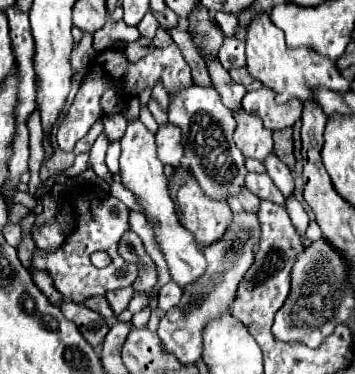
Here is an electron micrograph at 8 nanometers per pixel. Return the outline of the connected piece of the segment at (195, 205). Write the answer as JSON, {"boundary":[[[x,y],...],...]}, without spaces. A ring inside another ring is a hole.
{"boundary":[[[179,167],[179,171],[173,173],[173,181],[169,181],[169,193],[173,197],[179,221],[183,223],[185,229],[189,229],[195,235],[199,247],[209,247],[209,245],[217,243],[219,239],[223,239],[223,235],[227,233],[227,229],[229,229],[231,221],[233,221],[233,213],[231,213],[229,205],[207,199],[203,195],[201,187],[195,183],[195,179],[191,179],[191,175],[189,175],[189,171],[185,167]]]}

